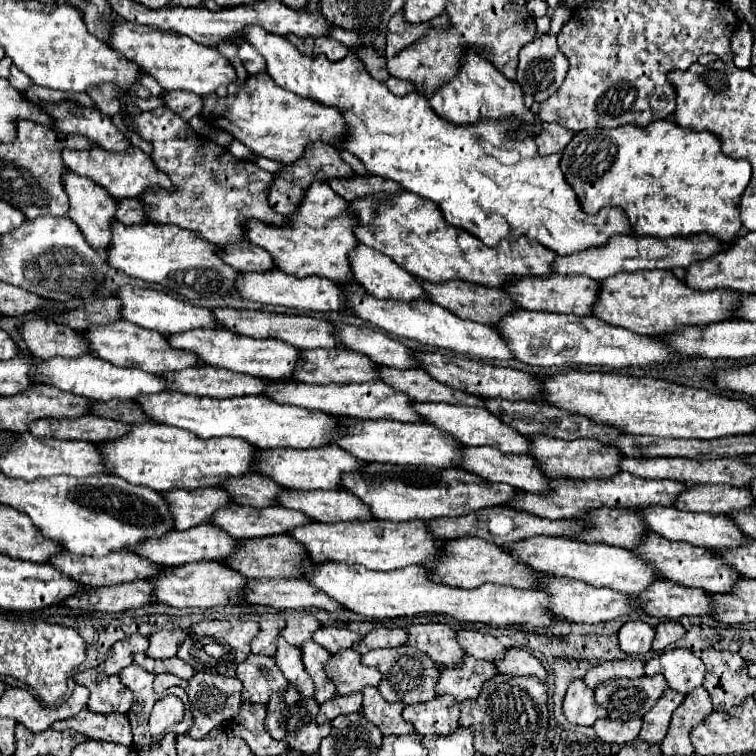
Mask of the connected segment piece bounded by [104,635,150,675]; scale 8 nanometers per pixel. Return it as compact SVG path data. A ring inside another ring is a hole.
M132 635L124 641L118 641L110 651L108 651L108 657L104 661L104 671L108 675L118 675L124 667L128 667L132 661L134 661L134 653L138 651L146 651L146 647L150 645L148 637L142 637L142 635Z

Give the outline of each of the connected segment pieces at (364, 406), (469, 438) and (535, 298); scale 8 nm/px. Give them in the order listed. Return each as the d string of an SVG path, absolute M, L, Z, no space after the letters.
M272 381L266 397L278 403L290 403L298 407L306 407L312 411L324 411L330 415L352 417L352 419L396 419L408 423L424 423L426 419L418 419L414 415L414 407L410 407L412 399L406 399L402 391L394 391L394 387L384 385L382 381L370 383L350 383L350 385L308 385L308 383L280 383Z
M414 403L414 407L422 417L428 419L428 423L438 427L440 431L452 433L456 439L460 439L468 447L488 445L488 447L500 449L502 453L514 453L514 455L524 455L532 451L530 437L518 435L518 431L514 431L512 427L506 427L506 423L502 423L496 415L490 415L490 411L486 409L466 407L466 405L448 405L448 403Z
M550 275L546 279L510 279L506 291L522 309L530 311L550 311L550 313L572 313L578 317L592 315L598 301L600 283L586 275Z

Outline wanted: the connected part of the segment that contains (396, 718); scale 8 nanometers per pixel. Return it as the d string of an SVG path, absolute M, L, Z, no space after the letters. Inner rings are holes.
M364 687L364 717L374 723L382 735L408 735L414 733L414 725L402 719L404 703L388 703L382 699L376 687Z

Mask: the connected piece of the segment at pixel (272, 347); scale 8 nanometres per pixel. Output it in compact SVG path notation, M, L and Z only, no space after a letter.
M194 329L184 331L178 335L168 337L172 347L194 351L204 363L220 369L230 369L254 377L266 377L266 379L284 379L286 375L294 373L294 367L300 359L300 349L282 343L280 339L250 339L242 335L234 335L232 331L222 329Z

